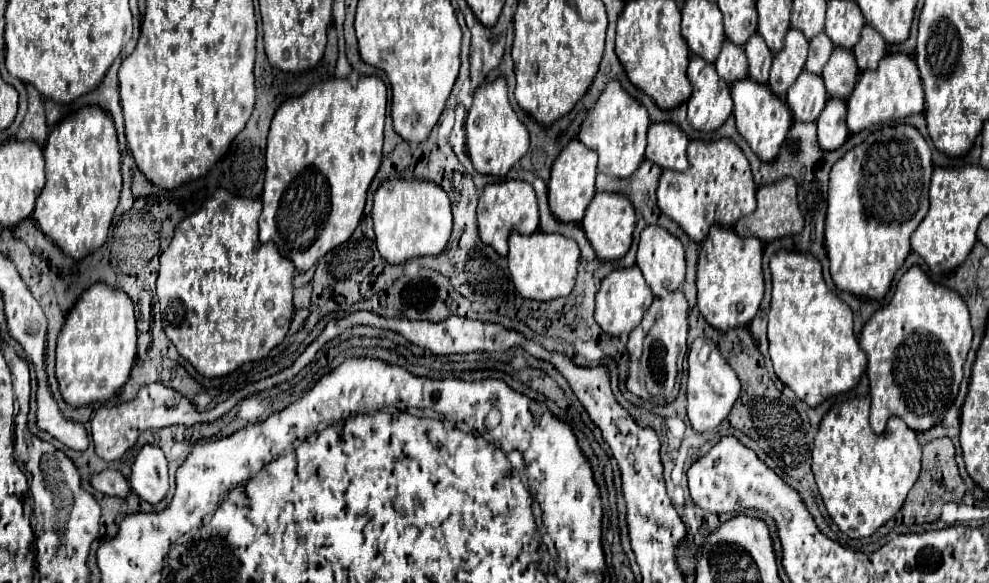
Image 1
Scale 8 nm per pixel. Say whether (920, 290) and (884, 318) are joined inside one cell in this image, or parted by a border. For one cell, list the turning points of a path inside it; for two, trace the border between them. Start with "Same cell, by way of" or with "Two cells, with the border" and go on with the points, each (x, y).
Same cell, by way of (905, 309)

